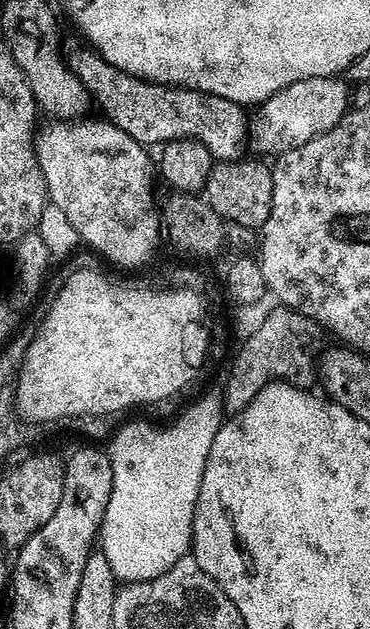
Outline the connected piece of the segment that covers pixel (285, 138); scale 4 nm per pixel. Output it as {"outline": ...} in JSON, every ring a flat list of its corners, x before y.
{"outline":[[335,75,300,79,280,91,276,91,276,95,259,101,253,110,252,116,249,118,249,144,256,152,271,153,271,155,287,153,296,147,304,147,304,143,308,143,308,139,316,139,316,135,324,135,332,127,336,127,336,123,340,123,342,117,346,116,352,105,349,88,351,89,351,86,341,76]]}

